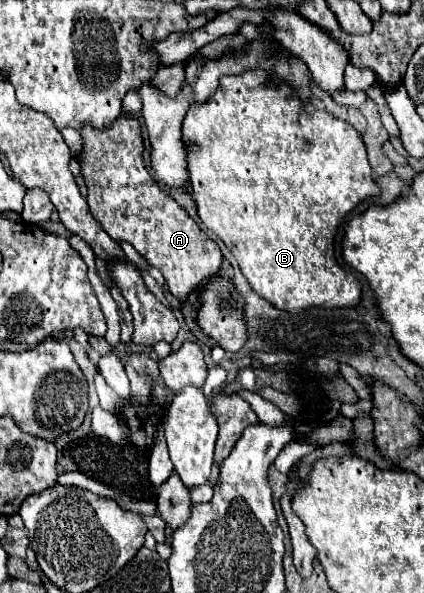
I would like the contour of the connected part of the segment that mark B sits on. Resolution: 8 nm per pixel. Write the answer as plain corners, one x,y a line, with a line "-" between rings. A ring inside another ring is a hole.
251,70
241,76
225,76
225,78
221,78
221,84
219,84
217,92
213,94
213,98
201,106
193,106
193,110
189,110
183,120
183,138
185,138
185,142
193,144
191,154
189,154
189,182
191,182
191,194
197,202
199,216
201,216
203,224
211,232
215,232
225,242
225,246
231,250
231,254
235,256
235,260
237,260
243,276
251,284
251,288
261,298
265,298
269,304
273,304
277,310
287,310
291,314
297,314
297,312
309,310
309,308
357,306
361,302
361,286
359,286
359,282
347,280
345,270
337,264
337,260
333,256
333,244
335,244
335,234
337,234
339,222
357,204
379,194
379,186
375,184
375,180
371,176
371,166
367,162
361,134
349,122
343,122
343,120
327,114
325,110
315,108
313,104
301,106
299,98
291,96
291,90
285,84
281,84
279,88
265,88
267,78
269,76
265,76
263,70

